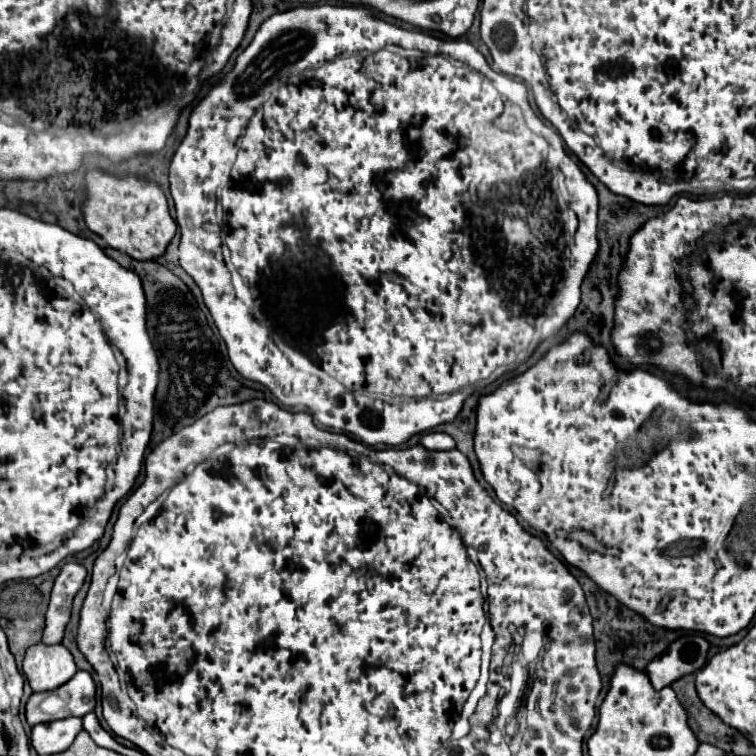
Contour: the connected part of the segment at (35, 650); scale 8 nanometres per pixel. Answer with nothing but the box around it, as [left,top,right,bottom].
[23,645,75,691]

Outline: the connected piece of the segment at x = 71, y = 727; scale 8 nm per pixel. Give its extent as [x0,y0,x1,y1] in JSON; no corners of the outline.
[31,717,79,755]

